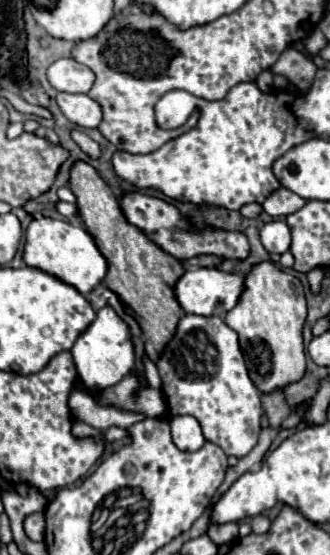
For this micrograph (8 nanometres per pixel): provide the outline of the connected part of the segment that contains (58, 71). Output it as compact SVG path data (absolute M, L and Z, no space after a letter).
M66 57L56 59L48 67L48 81L56 91L88 93L94 83L94 73L86 65L74 61L72 57Z

